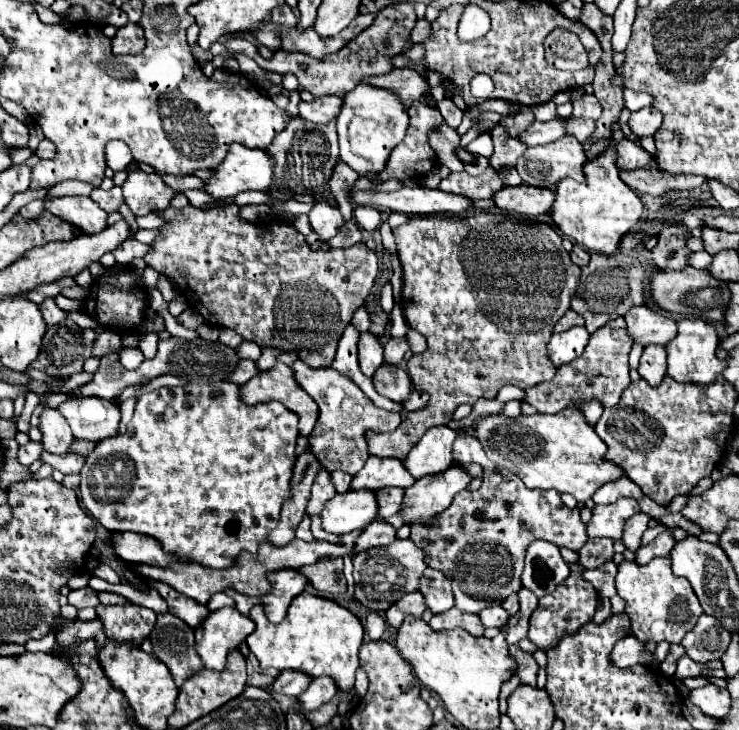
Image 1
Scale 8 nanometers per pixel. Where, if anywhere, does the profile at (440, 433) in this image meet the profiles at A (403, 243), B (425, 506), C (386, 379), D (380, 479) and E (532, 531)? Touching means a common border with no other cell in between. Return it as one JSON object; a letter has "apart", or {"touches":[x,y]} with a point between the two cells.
{"A":{"touches":[421,436]},"B":{"touches":[434,474]},"C":"apart","D":{"touches":[408,470]},"E":{"touches":[452,447]}}

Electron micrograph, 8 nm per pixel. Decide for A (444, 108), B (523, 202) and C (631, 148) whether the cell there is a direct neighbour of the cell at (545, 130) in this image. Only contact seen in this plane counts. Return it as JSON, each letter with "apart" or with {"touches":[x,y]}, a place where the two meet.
{"A":"apart","B":"apart","C":"apart"}

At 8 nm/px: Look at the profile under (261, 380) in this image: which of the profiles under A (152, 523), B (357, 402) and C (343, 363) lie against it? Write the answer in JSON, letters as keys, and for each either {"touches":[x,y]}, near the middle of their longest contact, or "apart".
{"A":{"touches":[272,400]},"B":{"touches":[308,396]},"C":"apart"}

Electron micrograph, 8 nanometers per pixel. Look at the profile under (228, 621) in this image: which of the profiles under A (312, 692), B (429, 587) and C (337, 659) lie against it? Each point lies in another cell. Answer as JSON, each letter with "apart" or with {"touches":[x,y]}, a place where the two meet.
{"A":"apart","B":"apart","C":{"touches":[253,626]}}

